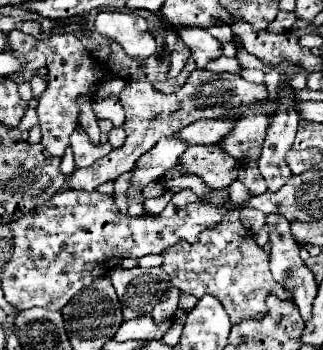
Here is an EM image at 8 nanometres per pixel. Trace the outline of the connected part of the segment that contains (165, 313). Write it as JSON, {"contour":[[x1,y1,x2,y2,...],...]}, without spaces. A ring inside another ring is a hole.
{"contour":[[171,288,171,292,167,292,167,296,151,312,155,324,169,322,173,318,175,310,177,310,177,304,179,304,179,290,177,288]]}

